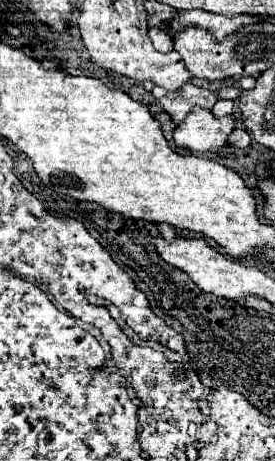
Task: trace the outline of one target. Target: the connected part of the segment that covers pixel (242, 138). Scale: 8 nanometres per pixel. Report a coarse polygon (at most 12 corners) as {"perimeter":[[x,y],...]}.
{"perimeter":[[237,128],[229,134],[229,144],[247,148],[251,136],[247,130]]}

